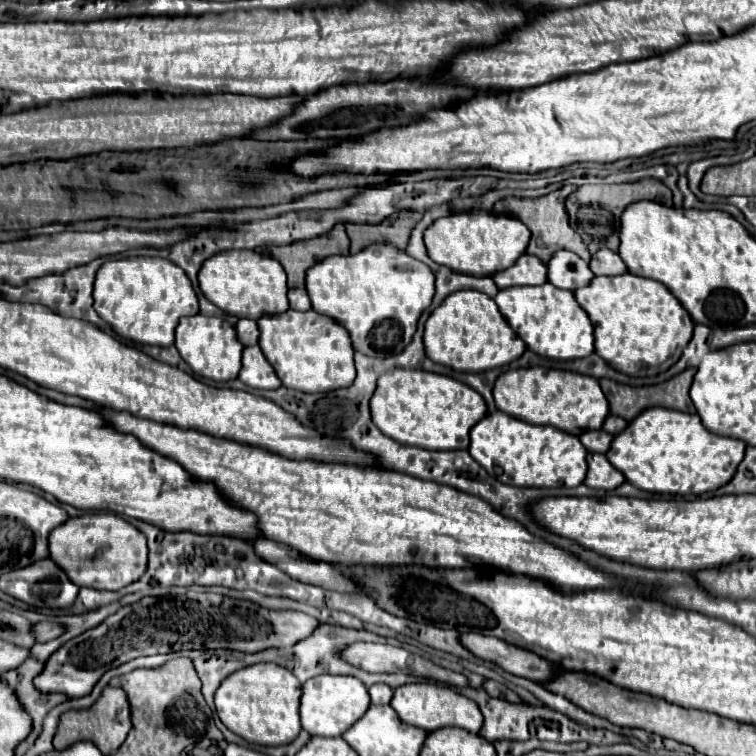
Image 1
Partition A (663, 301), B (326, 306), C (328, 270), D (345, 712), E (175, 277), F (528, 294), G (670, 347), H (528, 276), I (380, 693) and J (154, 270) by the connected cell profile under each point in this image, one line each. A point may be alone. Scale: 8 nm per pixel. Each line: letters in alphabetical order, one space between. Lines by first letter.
A G
B C
D
E J
F
H
I

